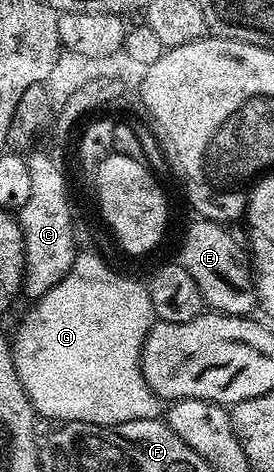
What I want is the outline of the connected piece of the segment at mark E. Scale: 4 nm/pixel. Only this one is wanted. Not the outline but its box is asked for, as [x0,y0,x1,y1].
[179,218,258,317]

